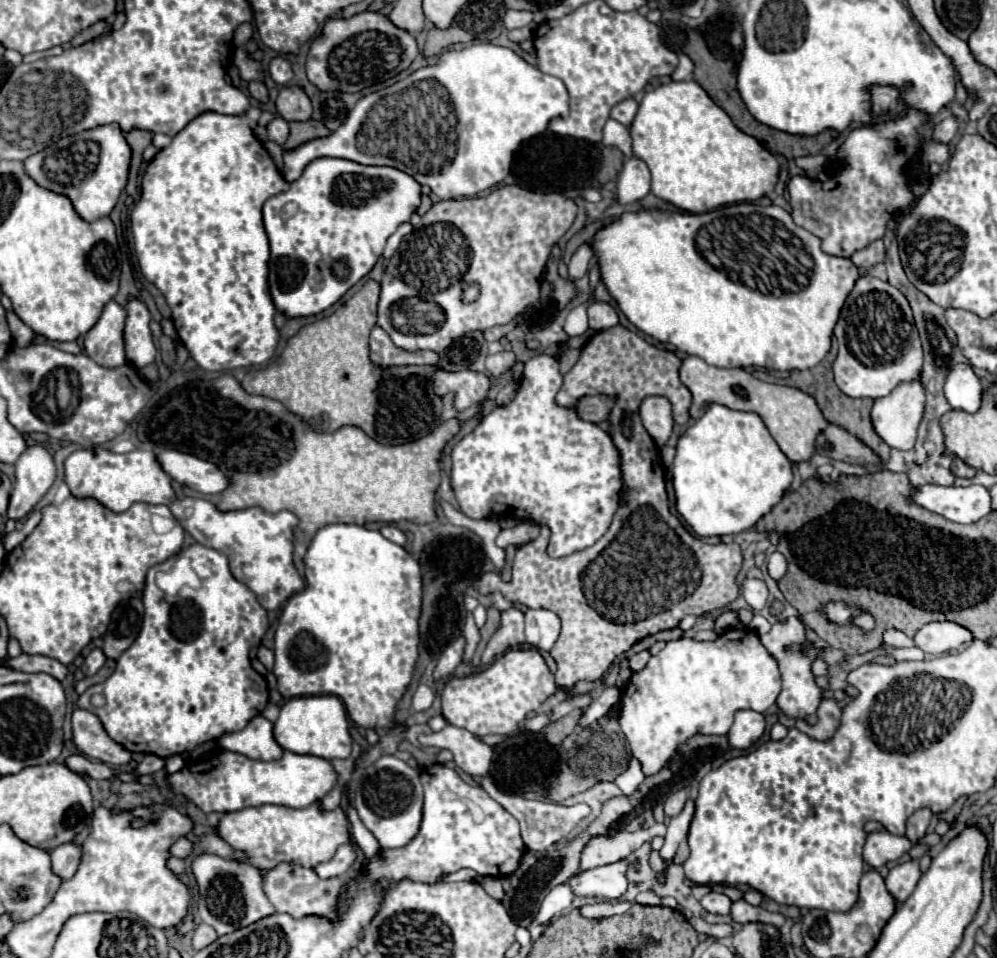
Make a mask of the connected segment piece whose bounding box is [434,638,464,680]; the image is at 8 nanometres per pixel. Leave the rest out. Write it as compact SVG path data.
M464 638L454 640L450 646L446 646L446 650L442 652L436 670L434 670L434 678L440 680L442 676L448 676L450 672L456 670L456 666L462 662L462 650L464 650Z

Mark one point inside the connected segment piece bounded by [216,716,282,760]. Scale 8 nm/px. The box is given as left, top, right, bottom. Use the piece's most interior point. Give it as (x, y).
(256, 741)

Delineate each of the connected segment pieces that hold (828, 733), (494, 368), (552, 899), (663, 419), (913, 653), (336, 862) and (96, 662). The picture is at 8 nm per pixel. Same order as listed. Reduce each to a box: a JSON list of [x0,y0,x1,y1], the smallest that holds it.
[[796,698,842,742],[486,352,514,376],[536,884,574,926],[640,396,674,448],[882,646,924,662],[314,844,356,880],[80,648,106,676]]

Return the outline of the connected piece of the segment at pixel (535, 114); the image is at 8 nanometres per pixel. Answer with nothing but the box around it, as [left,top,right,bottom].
[282,44,568,200]

